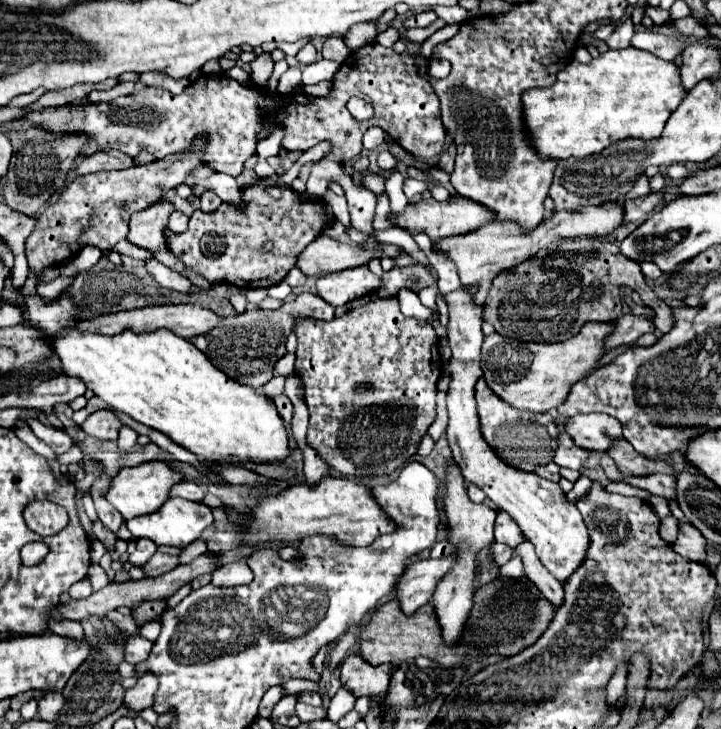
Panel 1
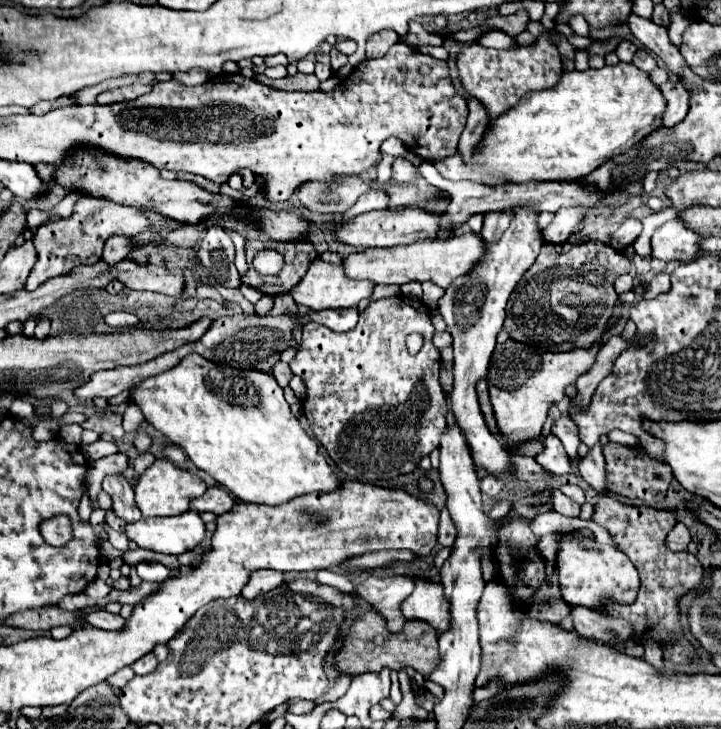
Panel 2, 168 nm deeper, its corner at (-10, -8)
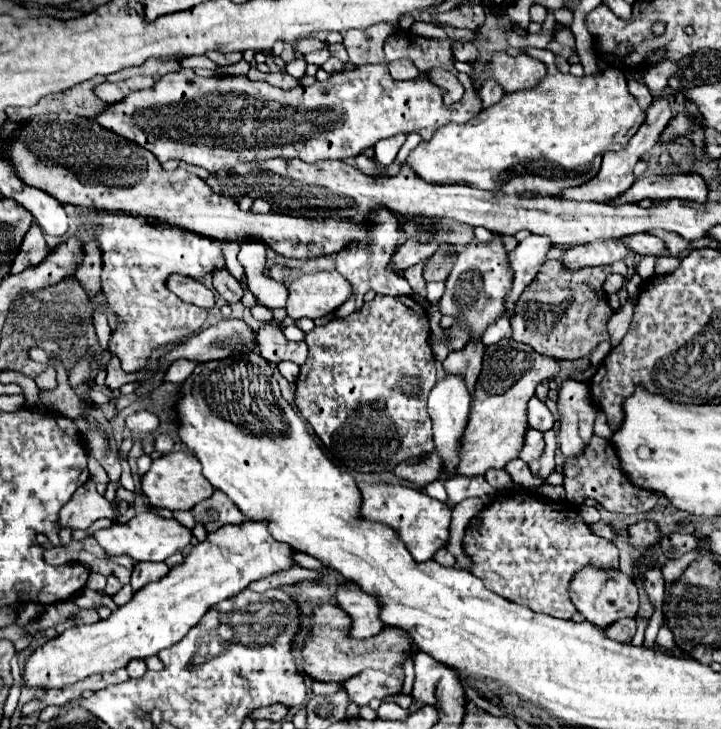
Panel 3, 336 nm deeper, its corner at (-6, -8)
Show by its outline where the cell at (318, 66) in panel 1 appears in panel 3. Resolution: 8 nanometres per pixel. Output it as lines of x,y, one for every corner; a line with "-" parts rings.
321,48
321,50
315,50
315,52
309,52
309,54
305,54
303,56
303,60
307,62
307,64
317,64
317,66
321,66
323,62
327,62
329,60
329,50
327,48

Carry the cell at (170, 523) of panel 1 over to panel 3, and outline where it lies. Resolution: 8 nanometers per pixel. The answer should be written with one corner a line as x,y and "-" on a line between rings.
147,510
147,512
135,514
129,522
117,522
117,524
105,528
105,530
97,530
93,534
93,538
99,542
99,546
109,556
127,554
129,558
133,558
137,562
143,562
143,560
163,562
165,558
169,558
177,550
185,550
191,544
191,530
187,530
185,526
181,526
173,518
171,520
165,520
165,518
157,516
155,512

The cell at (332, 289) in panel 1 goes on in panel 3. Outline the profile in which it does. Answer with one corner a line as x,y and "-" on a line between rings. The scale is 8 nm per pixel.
317,272
297,278
289,286
289,298
285,304
287,316
319,318
339,308
351,296
351,284
339,272

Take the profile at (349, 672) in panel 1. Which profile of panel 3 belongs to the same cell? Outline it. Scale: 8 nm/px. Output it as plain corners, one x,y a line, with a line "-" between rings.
401,668
391,674
379,670
359,672
359,676
351,676
351,680
347,680
343,686
351,702
355,702
357,706
367,706
373,698
383,700
389,694
399,694
403,686
403,672

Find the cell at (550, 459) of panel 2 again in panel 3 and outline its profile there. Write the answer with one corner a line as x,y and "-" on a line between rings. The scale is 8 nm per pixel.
529,428
527,436
525,436
525,442
523,442
523,448
519,452
519,458
525,460
525,462
531,462
531,460
535,460
535,458
539,458
543,454
543,448
545,448
543,434
539,430

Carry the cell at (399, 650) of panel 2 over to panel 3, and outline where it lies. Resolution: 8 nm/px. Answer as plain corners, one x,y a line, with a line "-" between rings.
323,604
313,608
313,622
311,622
311,636
305,640
303,646
303,658
307,664
313,666
311,678
317,682
339,682
343,684
351,676
359,674
365,668
373,670
385,670
391,672
395,666
403,666
405,656
411,654
409,650
409,636
401,628
385,626
377,636
367,640
355,640
349,638
349,624
351,618
335,608
333,604

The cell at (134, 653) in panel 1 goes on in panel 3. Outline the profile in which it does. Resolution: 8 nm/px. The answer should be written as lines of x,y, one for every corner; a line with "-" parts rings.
131,660
125,670
127,670
129,678
141,678
147,672
147,666
145,666
143,660

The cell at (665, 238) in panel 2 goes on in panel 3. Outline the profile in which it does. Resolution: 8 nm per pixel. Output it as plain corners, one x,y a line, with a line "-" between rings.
635,234
635,236
625,236
623,244
635,254
653,254
653,256
663,256
665,254
665,244
653,234

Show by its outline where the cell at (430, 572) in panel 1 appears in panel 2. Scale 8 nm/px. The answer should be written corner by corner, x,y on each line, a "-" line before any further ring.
385,574
385,576
367,576
357,584
357,594
377,608
379,614
387,618
391,632
403,628
403,600
413,592
419,576
413,574

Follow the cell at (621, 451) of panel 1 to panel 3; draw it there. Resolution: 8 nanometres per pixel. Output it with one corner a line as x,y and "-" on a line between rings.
599,436
591,438
591,444
587,444
587,452
583,452
583,456
577,456
575,460
565,460
563,476
565,476
563,488
567,492
567,500
573,506
581,506
581,500
585,498
595,498
601,506
605,506
605,510
637,514
637,512
649,512
655,506
659,496
655,492
633,486
621,472
621,466
611,442

